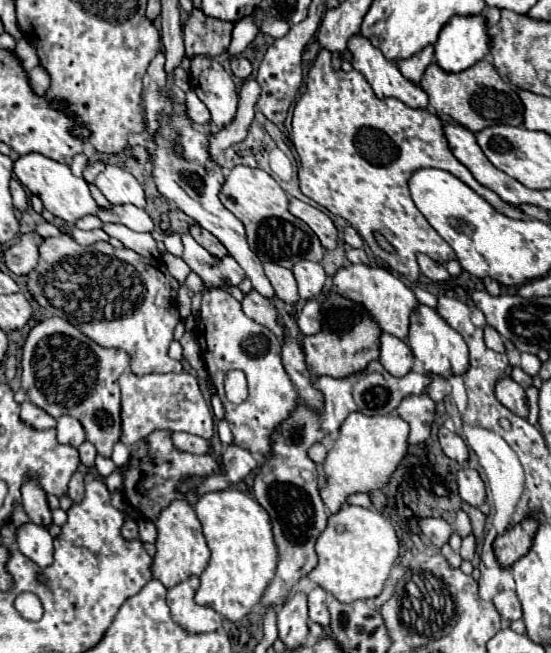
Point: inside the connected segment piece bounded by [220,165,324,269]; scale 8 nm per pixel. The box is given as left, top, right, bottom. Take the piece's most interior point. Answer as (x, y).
(274, 234)

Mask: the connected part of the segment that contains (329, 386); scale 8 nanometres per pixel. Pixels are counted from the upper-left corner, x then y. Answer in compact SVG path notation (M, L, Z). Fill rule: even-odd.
M372 367L366 371L334 379L334 377L318 377L314 381L316 389L324 393L324 413L308 413L308 407L304 407L302 401L298 401L298 407L294 413L282 423L280 433L274 435L274 447L272 455L266 459L266 463L260 467L260 473L254 479L254 499L270 513L272 529L274 529L274 541L278 545L278 569L274 581L268 585L260 605L264 609L284 605L288 597L292 595L292 589L298 585L302 577L306 577L318 563L314 545L320 533L326 529L328 515L324 511L324 503L320 499L320 475L308 457L310 445L322 441L332 431L340 429L342 421L352 411L360 411L364 415L386 415L394 413L400 401L406 395L418 395L424 393L426 385L430 383L428 375L418 375L416 371L410 371L406 377L390 377L384 373L374 373L378 377L372 377Z

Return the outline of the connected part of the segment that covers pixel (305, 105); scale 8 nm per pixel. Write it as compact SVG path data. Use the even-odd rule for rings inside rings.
M320 49L318 57L310 63L308 77L306 77L306 91L298 99L294 107L294 117L292 117L292 143L300 155L300 189L306 197L314 199L318 205L328 209L332 215L338 215L346 219L358 233L360 237L368 243L374 255L384 259L394 271L404 275L410 283L416 283L420 277L420 267L416 261L418 253L426 253L438 263L446 263L450 259L456 259L454 249L436 233L436 229L426 221L426 217L416 209L410 191L408 191L408 179L412 177L414 171L422 167L434 167L452 173L458 177L462 183L466 183L470 189L474 189L480 197L484 197L498 213L510 217L510 219L528 219L518 207L504 203L496 193L480 185L472 173L452 155L448 149L442 121L428 113L426 109L412 109L404 105L402 101L394 97L384 97L378 99L370 87L370 83L364 79L364 75L356 69L352 71L342 71L332 67L332 55L328 49ZM374 231L382 233L386 241L394 247L392 253L384 251L376 239Z

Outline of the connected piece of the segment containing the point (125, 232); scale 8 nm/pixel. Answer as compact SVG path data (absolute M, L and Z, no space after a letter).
M106 223L106 225L102 225L102 229L110 237L120 239L124 243L124 247L128 247L144 257L160 257L158 249L156 249L156 241L150 233L136 233L124 225L114 225L114 223Z

